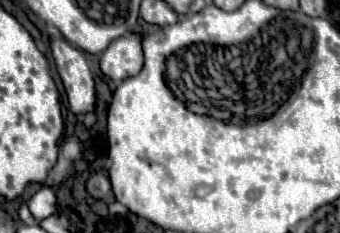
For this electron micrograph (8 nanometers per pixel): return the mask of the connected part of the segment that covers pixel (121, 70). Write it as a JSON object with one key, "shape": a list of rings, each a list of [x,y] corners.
{"shape":[[[129,32],[101,54],[101,70],[115,82],[123,82],[123,78],[131,78],[143,66],[143,50],[141,50],[141,34]]]}

